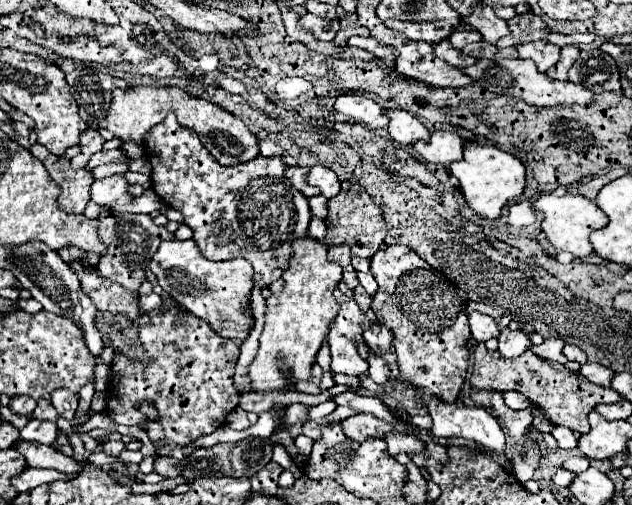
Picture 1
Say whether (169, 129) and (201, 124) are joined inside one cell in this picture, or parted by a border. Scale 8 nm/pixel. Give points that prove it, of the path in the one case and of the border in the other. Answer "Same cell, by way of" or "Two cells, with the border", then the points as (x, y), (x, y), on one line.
Two cells, with the border (143, 147), (147, 133), (155, 125), (162, 123), (169, 113), (174, 113), (177, 121), (183, 127), (192, 129), (197, 133), (201, 143), (217, 161)

